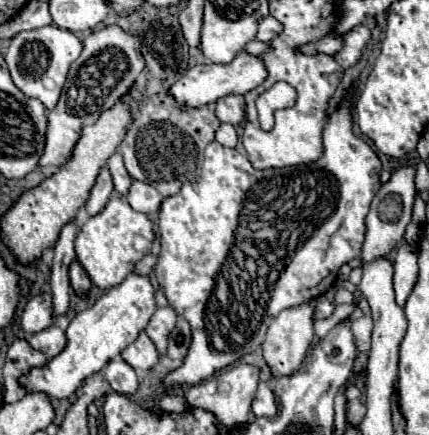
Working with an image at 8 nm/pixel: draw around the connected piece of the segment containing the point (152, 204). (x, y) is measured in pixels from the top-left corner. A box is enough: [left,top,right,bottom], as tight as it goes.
[127,180,163,216]

